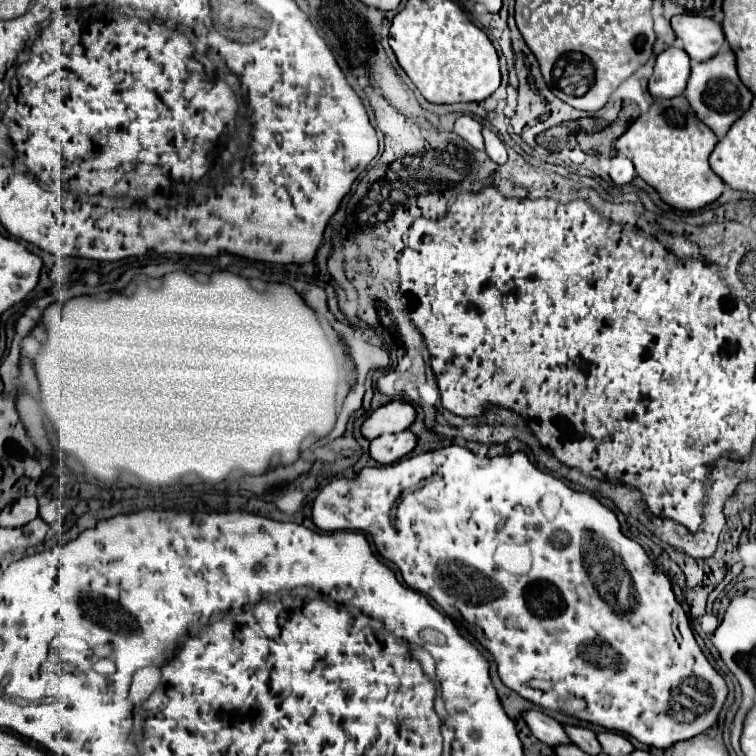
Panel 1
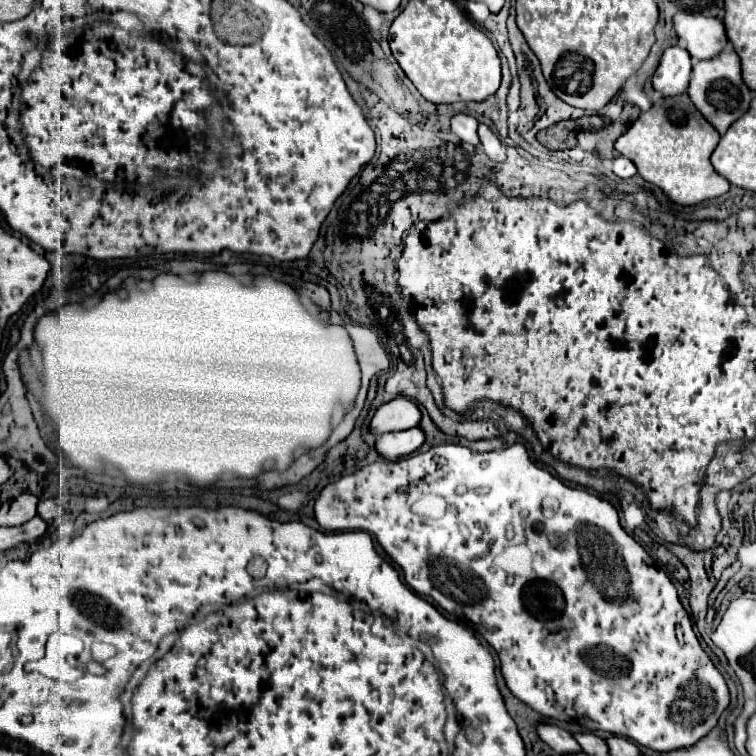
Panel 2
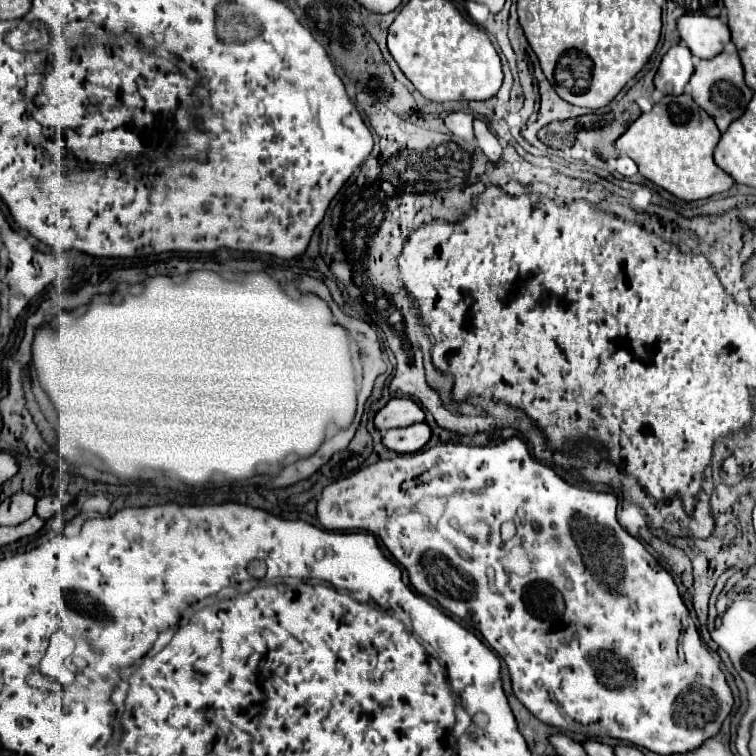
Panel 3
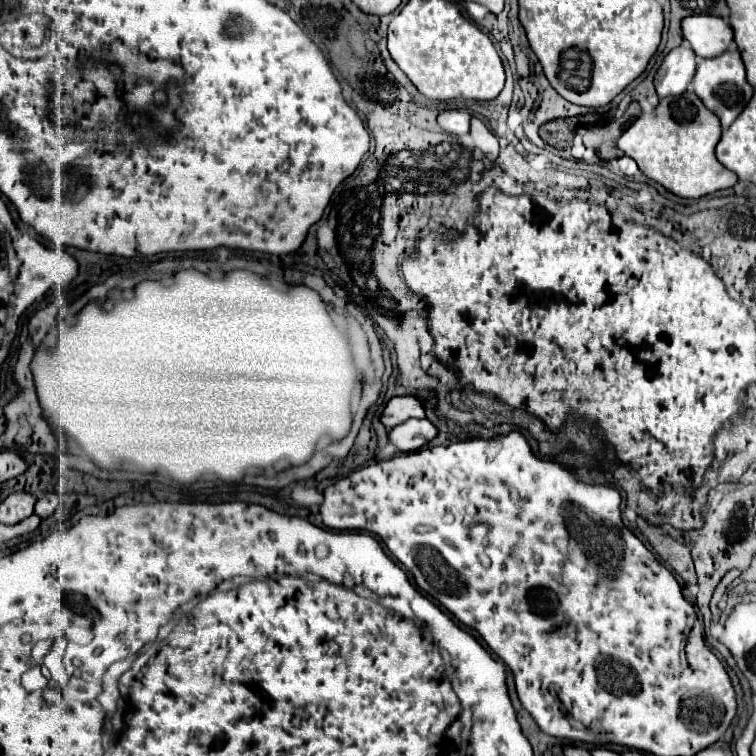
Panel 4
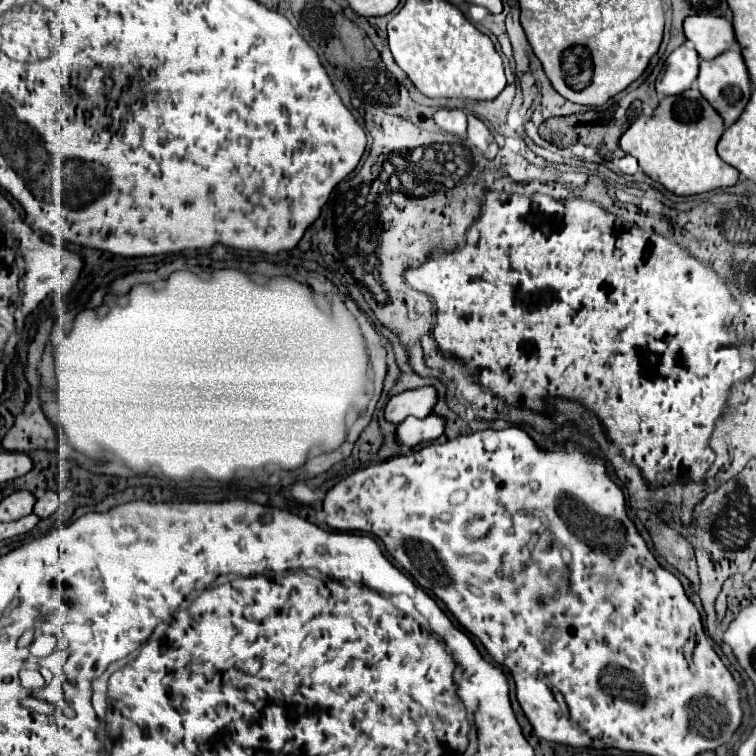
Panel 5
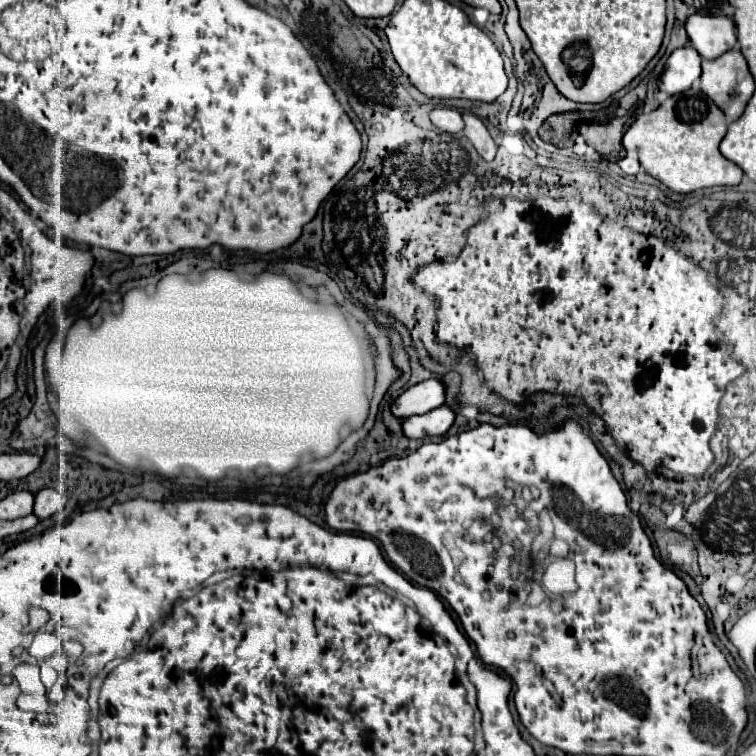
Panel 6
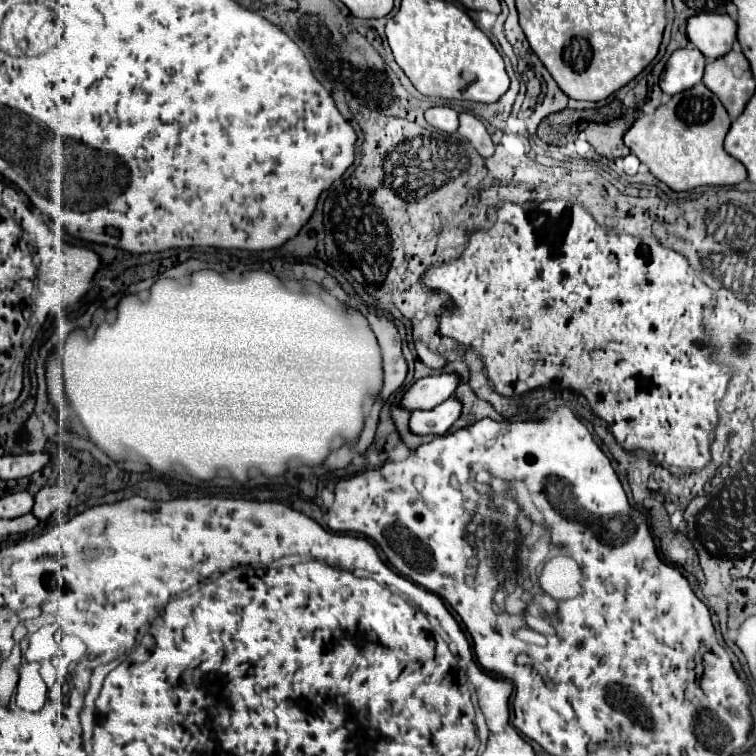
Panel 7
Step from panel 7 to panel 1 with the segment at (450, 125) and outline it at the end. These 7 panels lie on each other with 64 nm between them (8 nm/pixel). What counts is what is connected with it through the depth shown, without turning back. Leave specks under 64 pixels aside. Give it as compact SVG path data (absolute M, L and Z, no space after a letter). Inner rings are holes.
M462 116L456 120L454 132L462 136L466 142L470 142L474 148L484 150L484 140L482 140L482 124L470 116Z

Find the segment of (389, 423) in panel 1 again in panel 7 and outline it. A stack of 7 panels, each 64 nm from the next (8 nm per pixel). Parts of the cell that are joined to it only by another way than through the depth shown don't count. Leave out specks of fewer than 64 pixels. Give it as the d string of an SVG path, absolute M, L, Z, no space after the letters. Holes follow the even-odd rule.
M434 374L420 378L414 382L414 386L402 396L400 408L414 412L414 410L430 410L436 404L448 400L458 386L458 376L456 374Z

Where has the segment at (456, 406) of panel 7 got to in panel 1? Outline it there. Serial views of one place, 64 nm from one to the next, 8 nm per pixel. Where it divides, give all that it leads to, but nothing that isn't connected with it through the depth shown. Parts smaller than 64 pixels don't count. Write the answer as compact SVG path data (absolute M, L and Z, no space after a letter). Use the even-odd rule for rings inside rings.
M410 430L384 434L370 442L370 458L374 458L378 464L392 464L404 458L408 452L412 452L414 446L416 446L416 436Z

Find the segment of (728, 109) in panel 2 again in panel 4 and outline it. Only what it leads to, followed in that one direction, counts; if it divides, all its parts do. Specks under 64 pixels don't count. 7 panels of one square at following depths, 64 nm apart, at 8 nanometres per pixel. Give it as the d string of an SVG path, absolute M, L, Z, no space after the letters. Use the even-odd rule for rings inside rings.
M728 50L710 60L698 60L692 88L694 88L696 96L700 96L700 100L704 100L704 106L708 106L712 110L712 114L718 116L724 130L740 116L740 112L746 108L746 104L750 102L750 98L754 94L754 88L746 80L746 70L744 70L738 50Z

